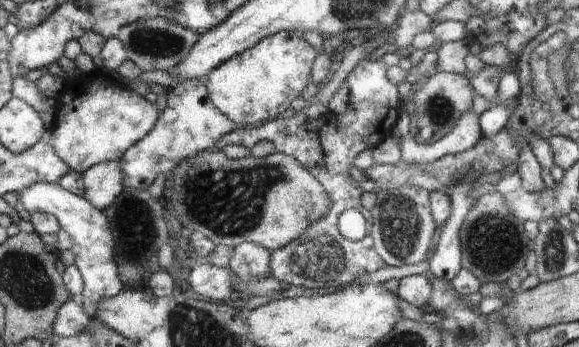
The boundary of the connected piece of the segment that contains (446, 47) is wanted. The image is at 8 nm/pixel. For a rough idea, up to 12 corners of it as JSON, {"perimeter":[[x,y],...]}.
{"perimeter":[[466,39],[442,42],[437,66],[414,83],[412,91],[436,73],[469,76],[465,57],[470,43]]}

